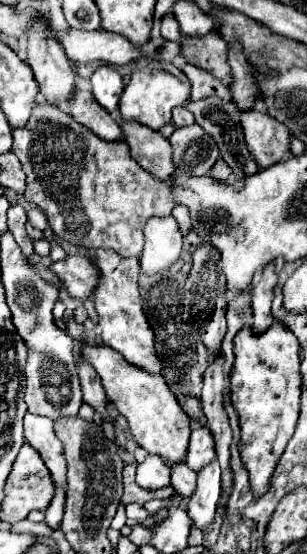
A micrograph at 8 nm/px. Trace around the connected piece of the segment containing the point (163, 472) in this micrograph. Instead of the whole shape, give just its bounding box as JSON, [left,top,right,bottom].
[136,456,170,490]

